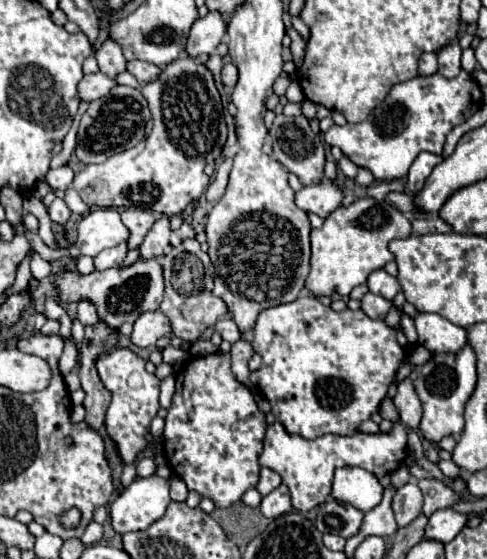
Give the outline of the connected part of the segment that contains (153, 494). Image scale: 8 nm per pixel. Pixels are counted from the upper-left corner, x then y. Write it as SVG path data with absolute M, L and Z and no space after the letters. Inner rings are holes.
M157 474L135 478L111 504L111 526L117 534L145 530L165 514L169 502L169 482L165 478Z

